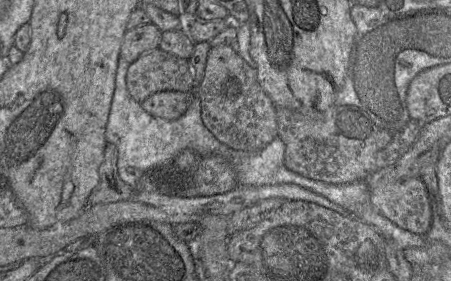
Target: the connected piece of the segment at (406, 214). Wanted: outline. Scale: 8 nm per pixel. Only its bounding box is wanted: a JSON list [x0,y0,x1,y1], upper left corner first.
[355,177,432,235]

